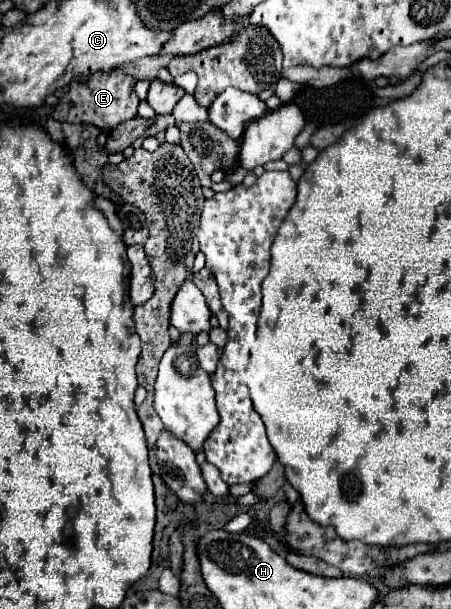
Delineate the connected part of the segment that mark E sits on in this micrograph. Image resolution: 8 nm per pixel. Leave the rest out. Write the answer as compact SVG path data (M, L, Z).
M114 69L110 73L94 73L86 83L70 83L70 89L60 97L54 107L54 119L70 121L70 123L92 123L104 131L114 129L116 125L134 119L140 99L134 93L134 77L126 75L122 69Z

